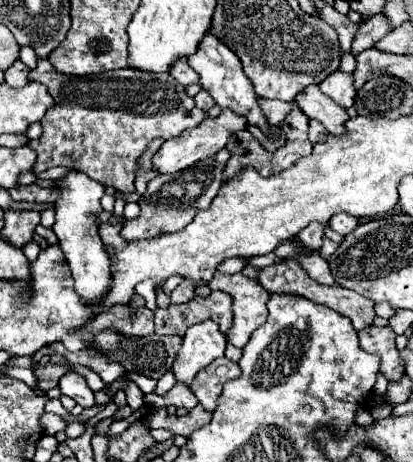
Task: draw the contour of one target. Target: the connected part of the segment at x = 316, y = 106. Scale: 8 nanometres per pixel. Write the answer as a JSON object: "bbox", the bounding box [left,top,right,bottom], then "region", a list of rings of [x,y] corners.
{"bbox":[296,86,348,134],"region":[[[306,86],[300,94],[296,94],[296,104],[300,104],[300,110],[318,122],[324,124],[324,128],[330,134],[344,134],[344,122],[348,120],[348,114],[342,106],[338,106],[332,98],[320,92],[318,86]]]}

